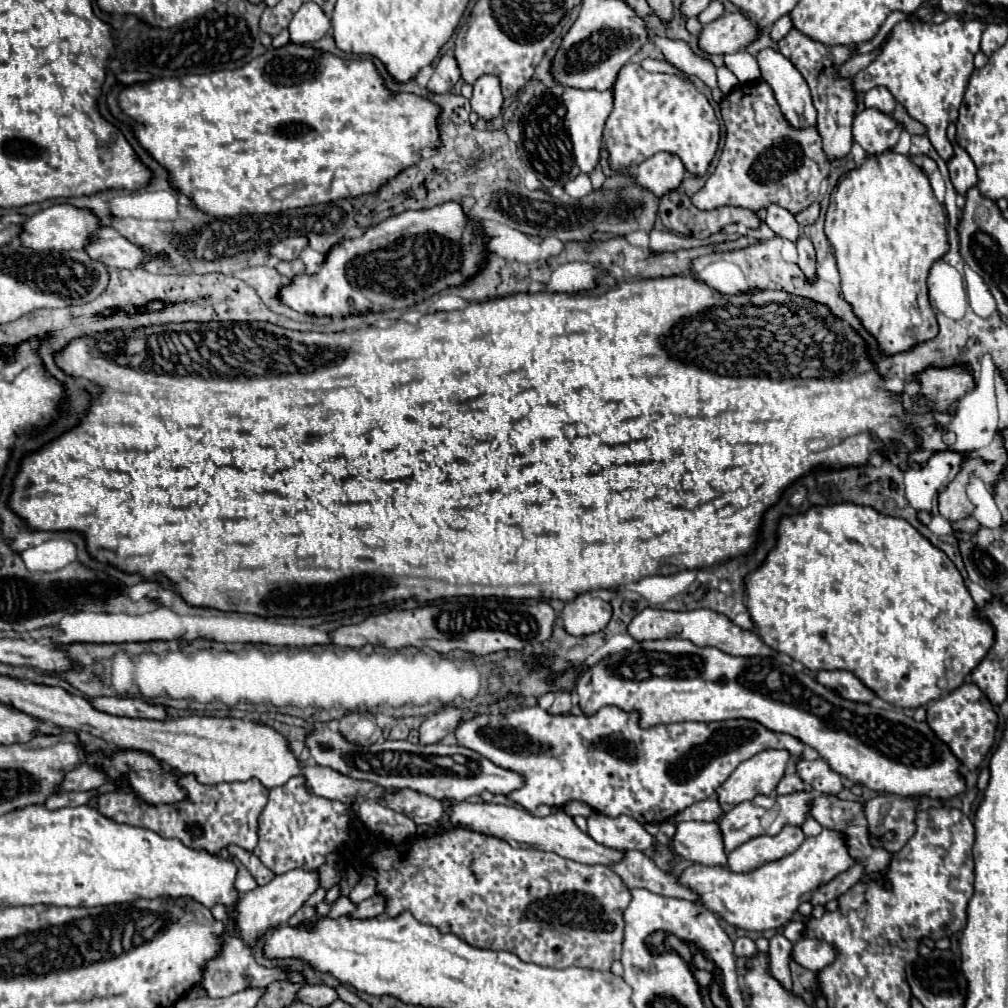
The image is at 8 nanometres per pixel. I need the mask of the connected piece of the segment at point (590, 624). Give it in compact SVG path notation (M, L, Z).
M590 592L580 594L576 600L568 602L562 612L564 628L572 636L586 636L600 632L606 628L610 618L612 618L610 602L604 602L602 598L592 596Z

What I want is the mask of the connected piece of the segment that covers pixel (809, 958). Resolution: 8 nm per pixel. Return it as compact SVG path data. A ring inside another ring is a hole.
M802 938L792 944L792 958L800 966L818 972L826 968L830 962L834 962L834 946L814 940L814 938Z

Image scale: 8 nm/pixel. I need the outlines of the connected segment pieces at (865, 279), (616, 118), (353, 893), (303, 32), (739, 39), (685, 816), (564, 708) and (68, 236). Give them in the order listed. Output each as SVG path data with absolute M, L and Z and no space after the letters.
M886 150L882 154L868 156L866 162L860 168L848 170L830 194L830 206L828 206L828 212L826 212L826 236L828 236L830 244L834 246L834 254L836 254L836 262L838 262L840 278L842 278L842 282L840 282L842 296L844 296L846 302L850 302L854 306L854 314L862 320L864 328L870 330L876 336L884 354L896 354L896 352L902 352L902 350L910 350L910 346L914 346L914 342L924 342L924 340L934 338L934 334L938 334L936 314L934 314L934 310L928 302L928 294L926 294L926 270L930 270L930 262L934 262L934 258L940 258L948 252L948 238L946 238L946 228L944 228L944 208L936 200L936 196L930 188L928 176L924 174L924 170L920 166L916 166L912 162L910 156Z
M626 64L614 82L614 110L606 120L604 128L604 142L610 152L610 164L614 170L624 170L628 166L638 166L646 158L654 156L660 150L674 152L682 158L686 170L690 174L704 174L710 166L718 140L720 140L720 124L714 114L714 108L710 106L708 98L696 90L692 82L684 82L678 76L670 74L650 74L640 64Z
M362 878L362 880L350 890L348 898L350 898L352 904L360 904L362 900L366 900L366 898L370 898L370 896L374 896L374 894L376 894L376 886L368 886L368 878Z
M304 2L294 14L288 30L290 42L294 44L316 42L330 32L330 18L316 2Z
M724 14L718 20L704 26L700 32L700 48L708 54L732 54L738 50L744 50L748 44L752 44L760 36L760 30L752 20L742 14Z
M708 798L702 802L692 804L690 808L686 808L684 812L680 812L676 818L672 818L672 822L680 822L680 820L702 820L702 822L714 822L722 816L722 806L716 798Z
M558 692L554 704L550 706L550 712L552 712L552 714L568 714L570 708L572 708L572 698L570 698L570 694L568 694L568 692Z
M56 204L52 208L46 208L34 216L30 216L24 224L24 232L20 234L20 242L36 252L40 250L82 250L86 248L94 238L98 238L98 232L102 228L100 218L86 208L76 208L72 204Z

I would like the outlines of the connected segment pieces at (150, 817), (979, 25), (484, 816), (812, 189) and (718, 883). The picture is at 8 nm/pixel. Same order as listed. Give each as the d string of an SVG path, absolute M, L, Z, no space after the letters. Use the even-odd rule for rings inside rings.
M176 770L172 772L178 776L178 786L186 790L184 800L174 804L148 804L134 792L120 796L118 792L110 792L98 798L98 810L114 822L142 826L158 832L162 838L178 838L184 846L206 850L208 854L220 854L220 850L224 850L228 844L254 850L258 842L258 816L268 802L268 788L260 780L250 778L246 782L222 782L208 786L200 784L194 774L180 774ZM188 826L200 828L200 836L192 836Z
M948 16L942 24L900 22L892 28L890 40L882 46L880 56L854 76L854 90L866 92L876 86L886 86L894 94L896 102L900 102L914 120L926 126L926 136L936 152L944 160L950 160L954 150L946 130L950 122L958 118L966 78L970 78L974 70L972 60L980 50L980 36L984 28L984 20L962 20L958 16Z
M442 800L444 804L452 804L450 820L452 826L462 826L468 830L484 832L490 836L498 836L506 842L510 842L514 848L536 848L536 850L546 850L546 852L556 852L562 858L570 858L580 864L602 864L602 866L612 866L624 858L622 850L606 848L598 844L596 840L590 838L590 834L584 834L578 830L574 820L566 812L552 812L544 818L536 818L530 812L514 806L500 806L500 804L486 804L486 802L454 802L454 800Z
M764 80L736 86L720 102L720 112L726 124L726 142L714 174L706 180L702 190L690 196L696 208L742 206L760 210L768 204L780 204L794 214L818 200L820 184L830 174L832 164L822 150L822 138L816 126L790 126L780 112L774 92Z
M822 830L822 834L812 838L812 842L814 844L810 844L810 838L806 838L796 852L780 860L766 862L750 872L734 874L728 866L692 864L682 870L676 880L698 896L698 906L704 906L712 914L720 916L730 926L756 932L782 928L792 920L796 908L802 902L810 900L810 896L822 884L830 882L834 876L846 872L854 864L854 858L850 858L842 834L836 830Z

